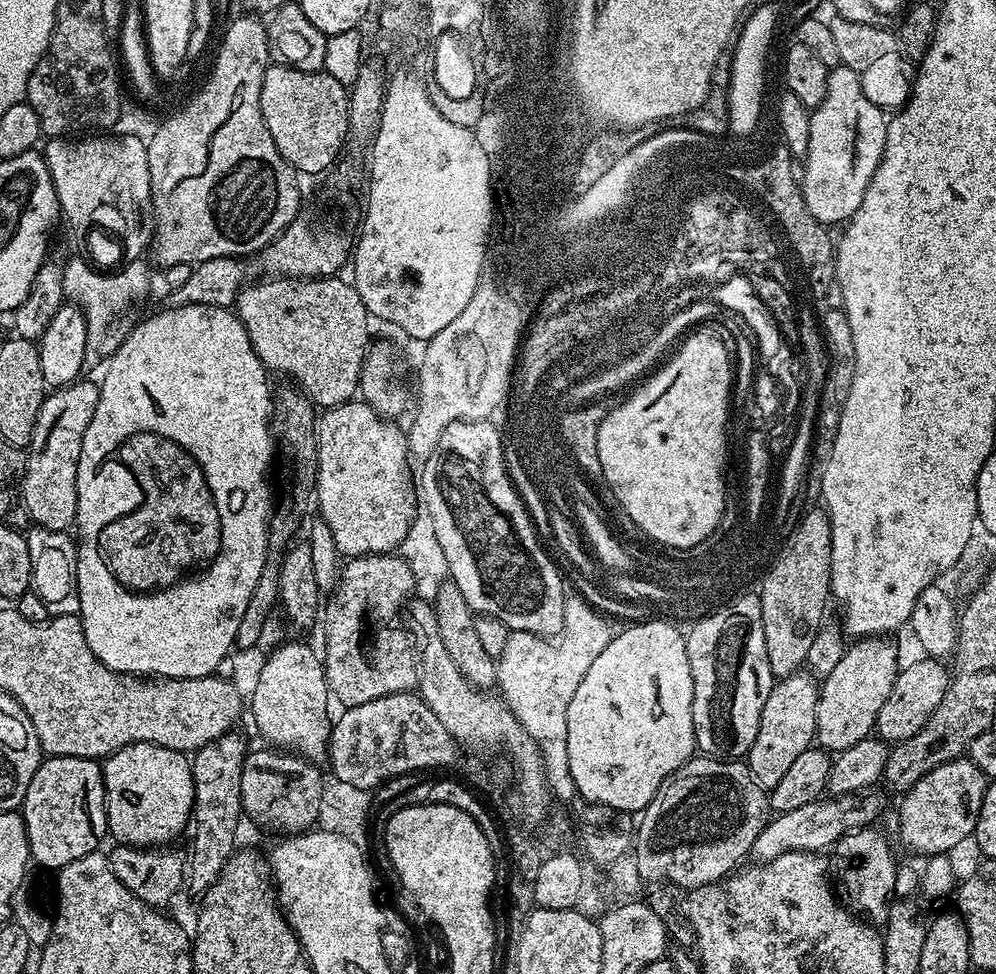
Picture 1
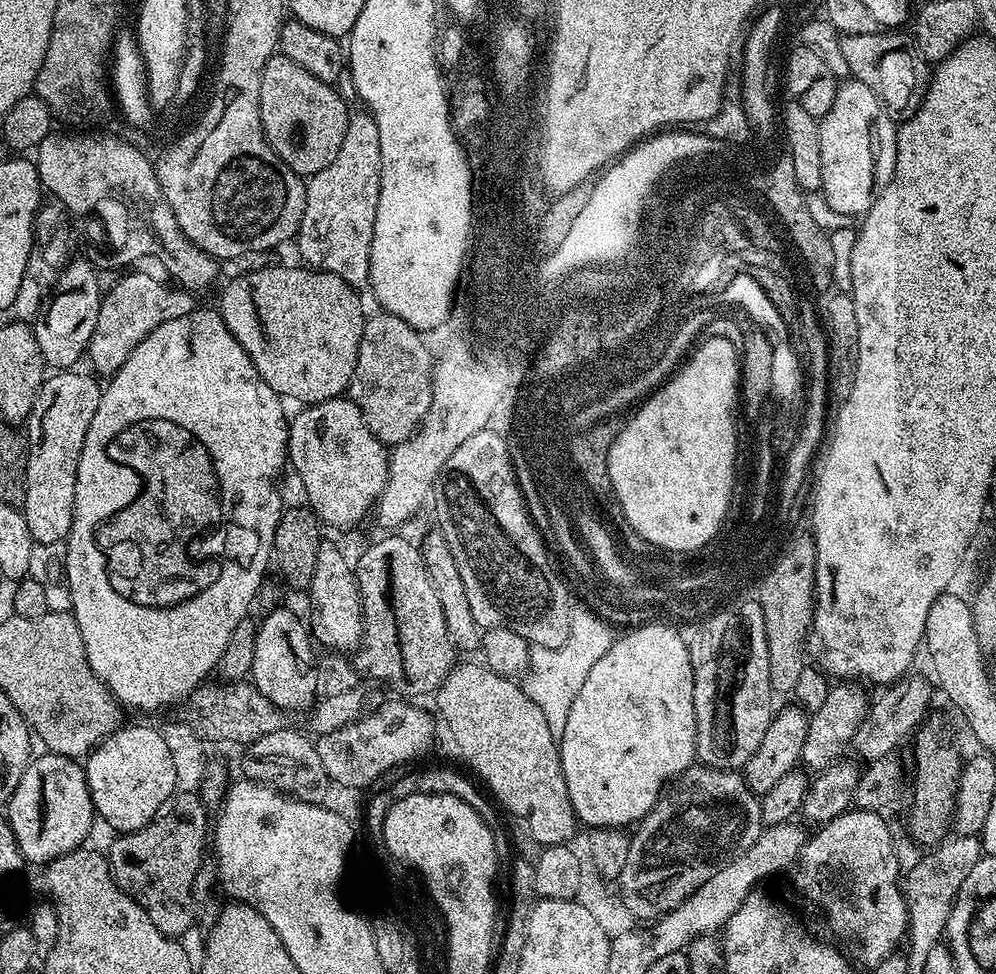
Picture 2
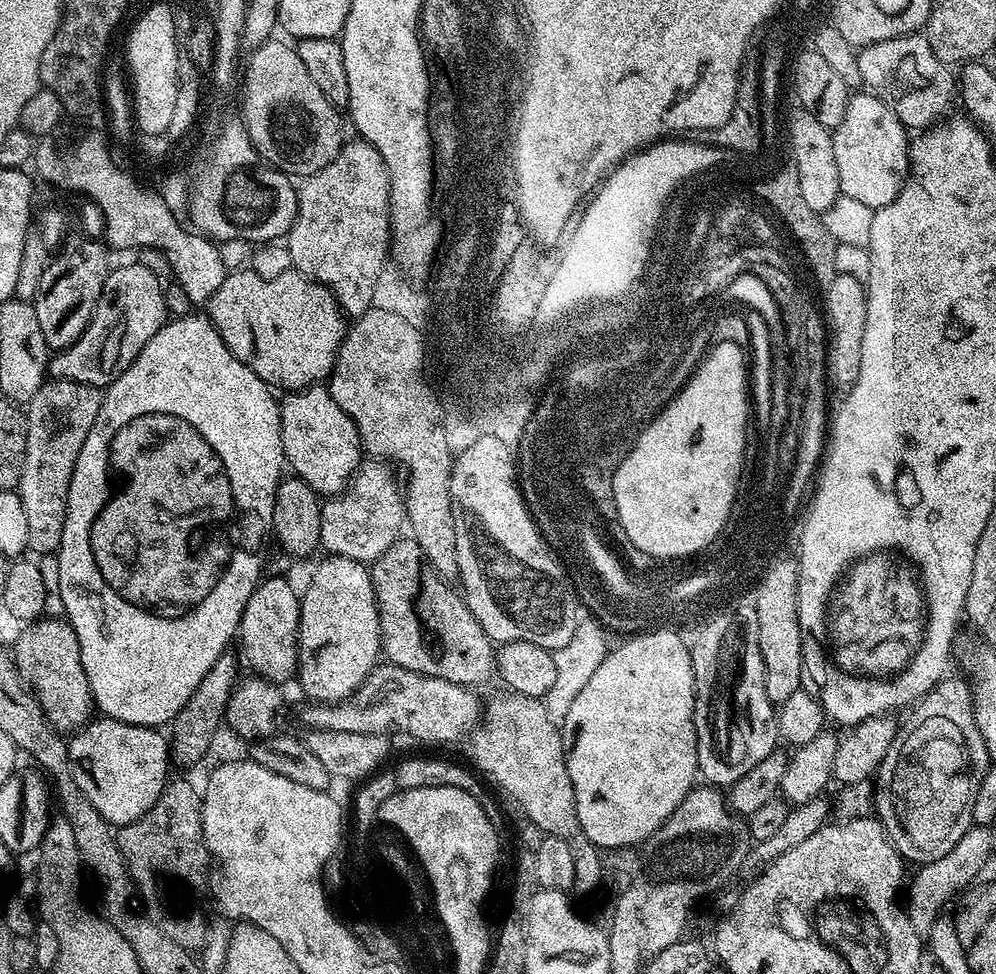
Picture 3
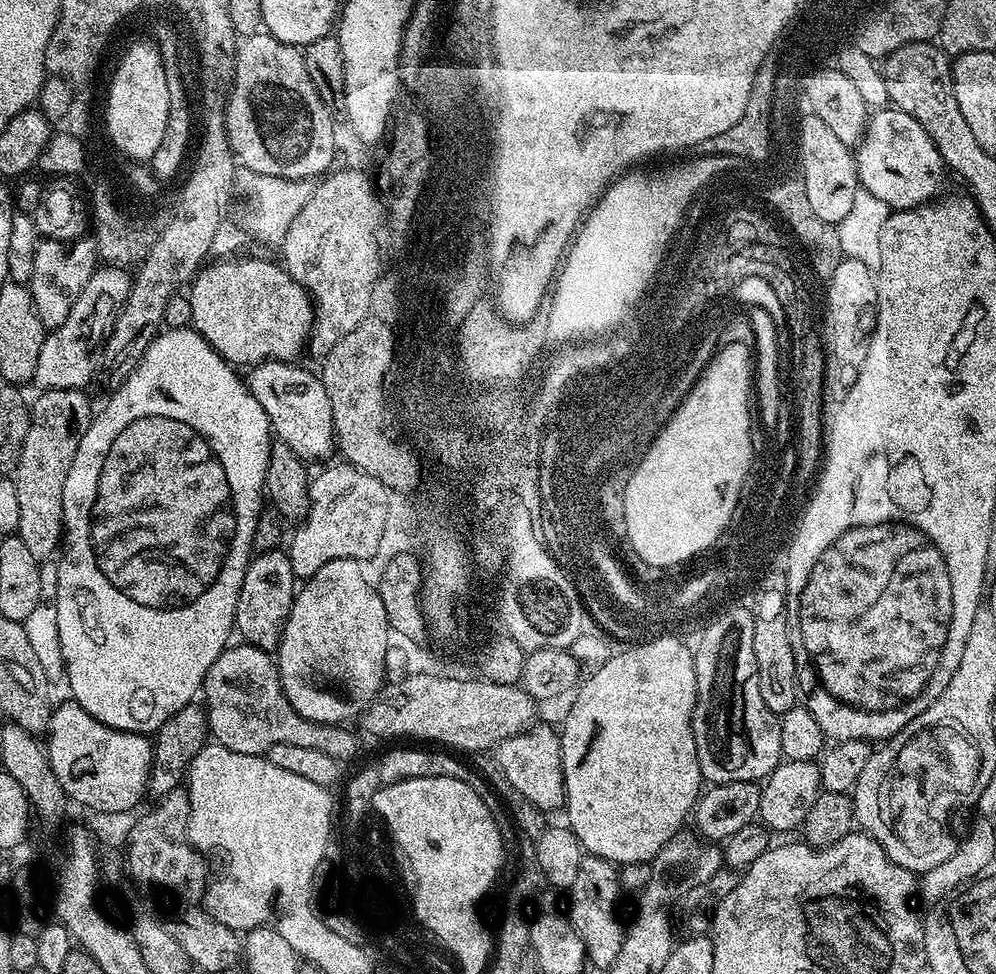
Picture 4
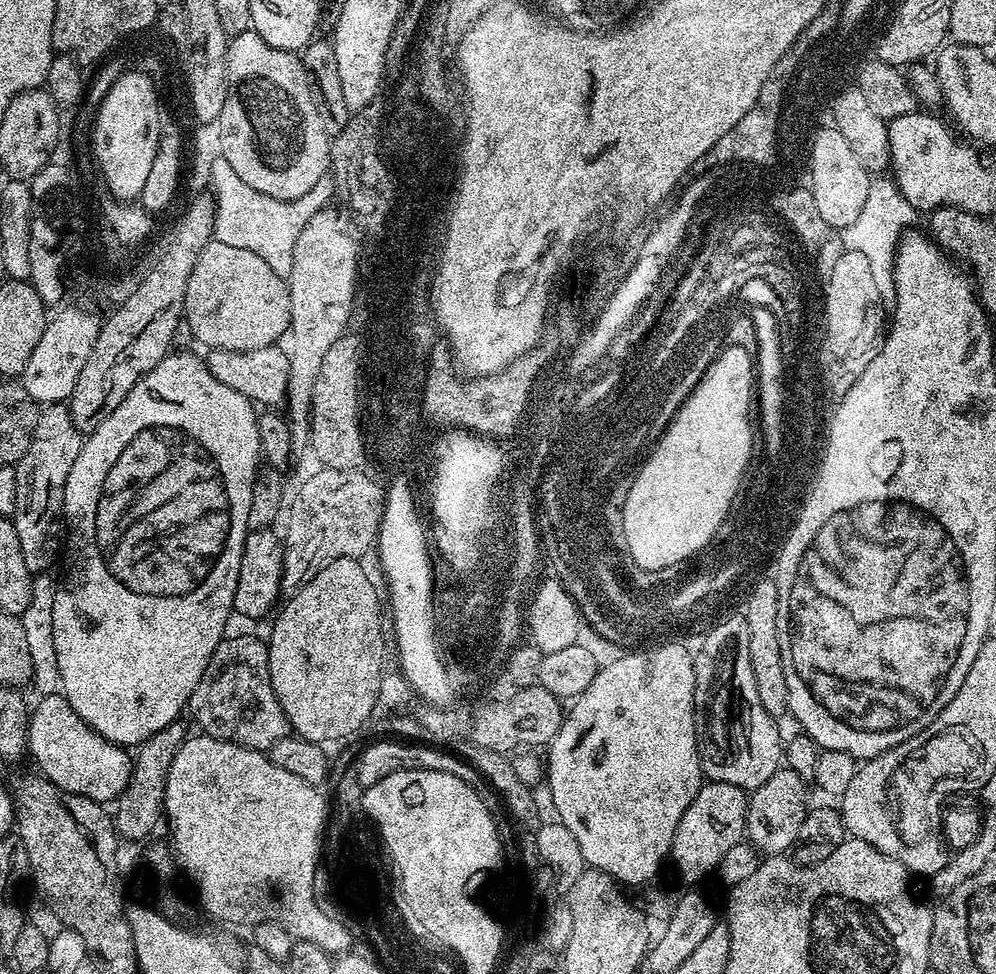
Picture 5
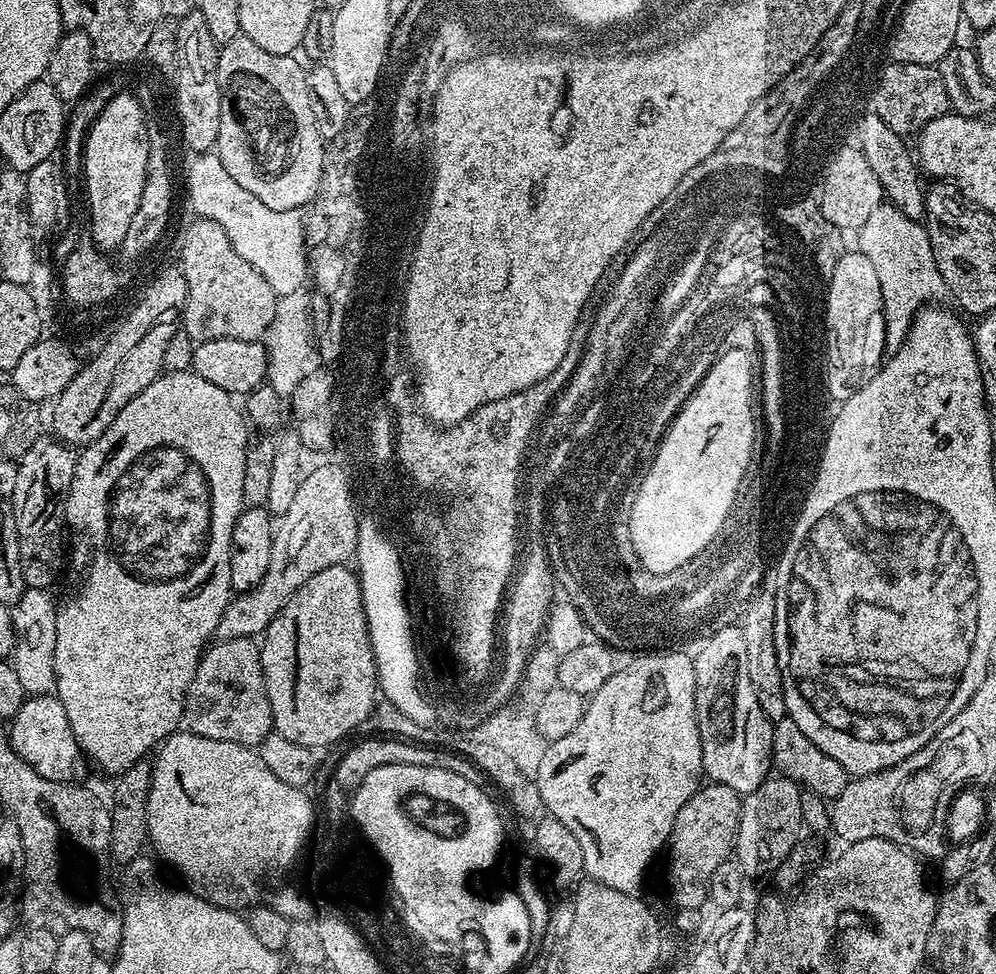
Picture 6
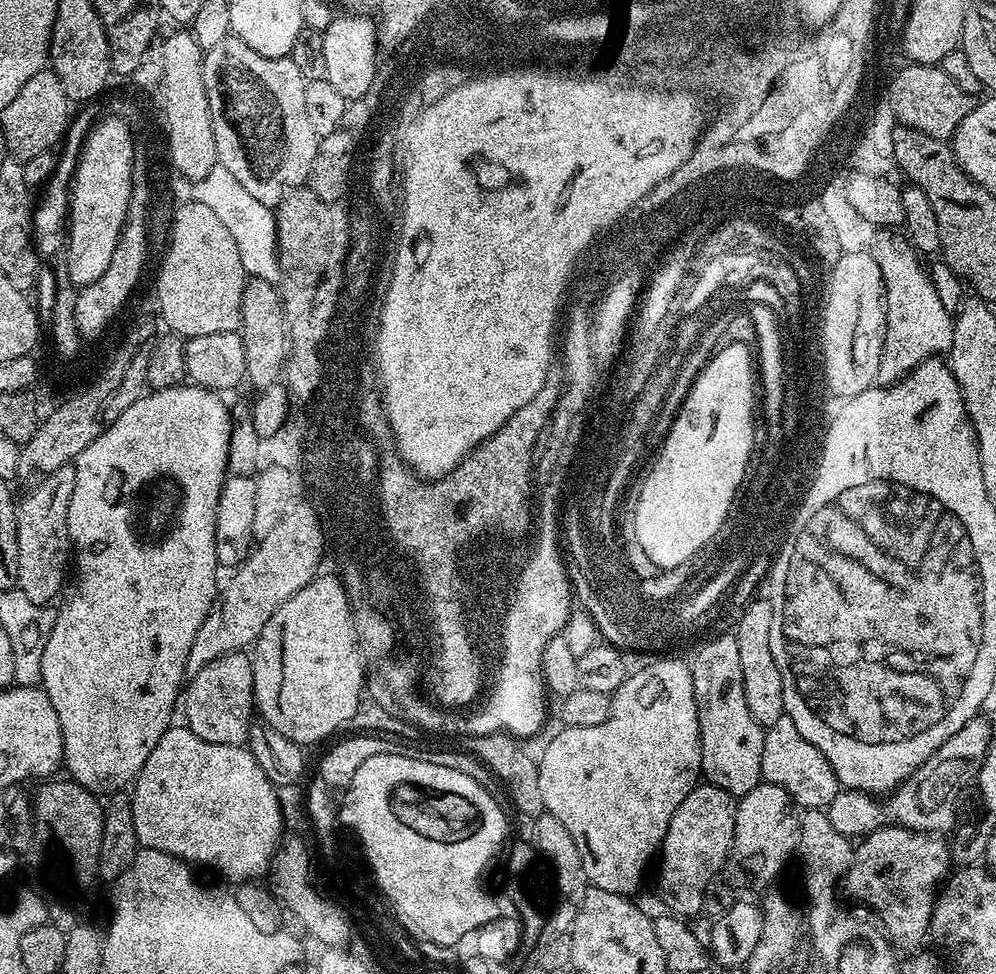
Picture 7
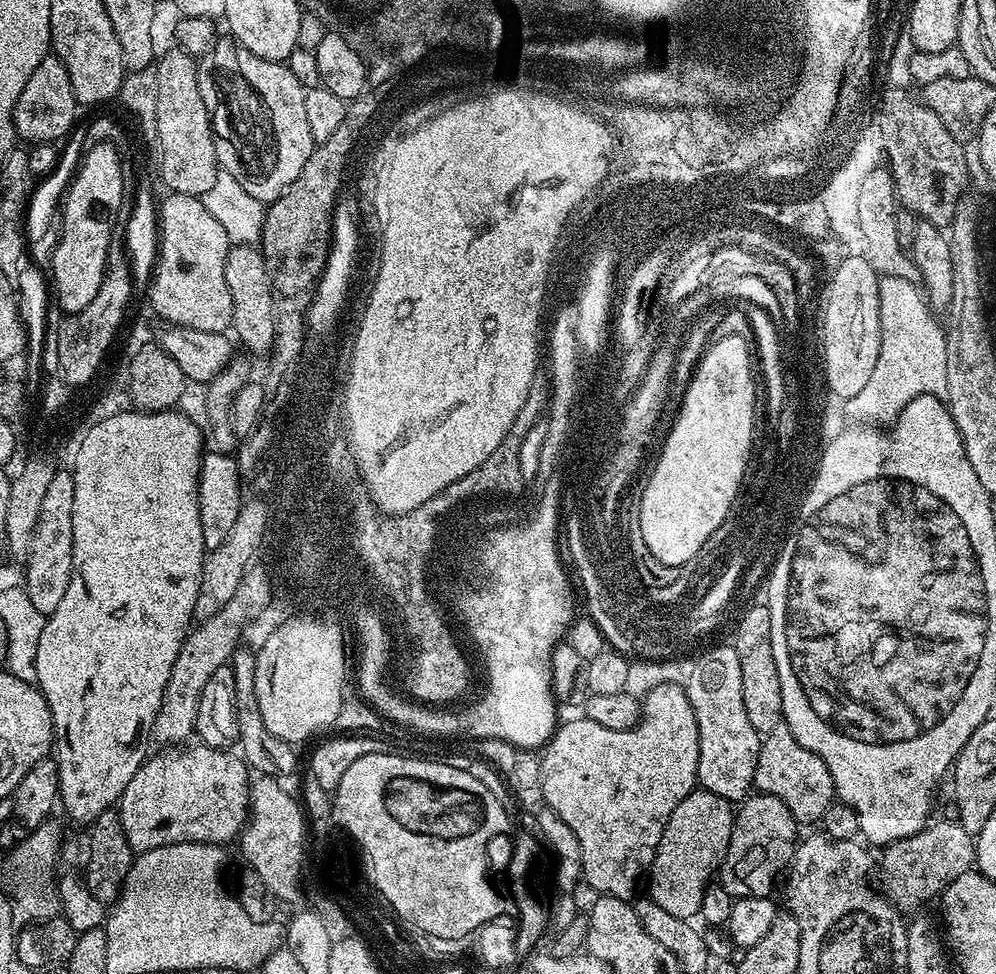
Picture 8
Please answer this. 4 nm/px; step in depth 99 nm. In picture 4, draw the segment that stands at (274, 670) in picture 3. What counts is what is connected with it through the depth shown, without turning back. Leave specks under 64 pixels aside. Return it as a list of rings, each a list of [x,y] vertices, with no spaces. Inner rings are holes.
[[[287,551],[261,552],[248,561],[246,578],[238,594],[235,631],[245,644],[265,650],[275,649],[284,632],[284,622],[288,619],[292,602],[296,599],[298,580],[292,571],[292,560]]]

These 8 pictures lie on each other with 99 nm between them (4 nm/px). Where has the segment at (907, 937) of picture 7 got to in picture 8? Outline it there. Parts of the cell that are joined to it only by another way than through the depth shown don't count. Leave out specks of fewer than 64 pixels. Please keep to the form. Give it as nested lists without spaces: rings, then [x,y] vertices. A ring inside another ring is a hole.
[[[955,818],[929,823],[918,834],[902,838],[883,849],[884,857],[878,860],[878,876],[884,879],[883,895],[896,905],[901,913],[909,914],[920,908],[928,899],[939,897],[962,874],[966,874],[976,858],[976,842]]]

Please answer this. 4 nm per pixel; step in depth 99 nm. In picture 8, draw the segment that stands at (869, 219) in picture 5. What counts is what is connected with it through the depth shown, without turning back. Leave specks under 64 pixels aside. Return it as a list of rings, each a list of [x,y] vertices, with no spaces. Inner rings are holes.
[[[880,277],[880,329],[882,330],[882,346],[878,354],[878,362],[874,362],[874,370],[870,378],[858,394],[849,398],[852,412],[856,416],[868,416],[865,425],[888,426],[897,420],[900,411],[914,398],[943,393],[946,386],[946,328],[936,321],[937,313],[928,303],[923,291],[915,283],[904,278]]]

